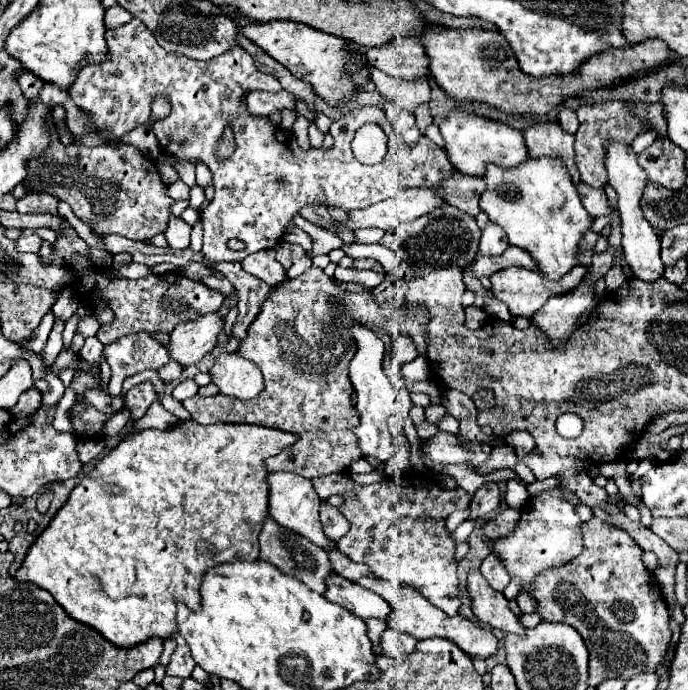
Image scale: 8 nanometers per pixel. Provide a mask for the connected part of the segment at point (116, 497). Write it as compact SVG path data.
M194 420L178 422L172 428L166 430L138 430L126 436L114 450L110 450L106 456L102 456L92 472L84 476L84 480L72 490L66 504L56 512L48 528L34 540L34 544L28 548L28 554L22 562L22 566L16 570L14 578L20 582L34 582L40 588L48 590L54 600L70 614L74 620L90 624L92 628L98 628L102 636L106 636L112 644L118 644L122 648L136 646L150 636L168 638L176 634L176 600L184 600L190 610L200 608L200 582L208 568L220 564L220 562L232 562L234 556L240 556L244 560L256 560L258 558L258 534L262 530L262 522L268 516L268 488L266 488L266 468L264 460L278 454L282 448L294 444L298 436L282 432L282 430L270 430L262 426L250 426L250 424L212 424L202 426Z

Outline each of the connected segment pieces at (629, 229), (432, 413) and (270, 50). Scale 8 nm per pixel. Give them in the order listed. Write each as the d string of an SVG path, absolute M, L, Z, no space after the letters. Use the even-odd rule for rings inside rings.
M608 140L606 142L606 154L604 154L604 166L608 172L608 184L616 190L616 210L622 220L622 248L628 260L628 266L632 268L634 276L640 280L658 280L664 274L664 262L660 260L660 238L656 236L654 228L646 222L640 210L640 198L642 188L648 184L646 172L636 162L636 152L630 144Z
M430 404L430 406L426 406L426 420L432 422L432 424L436 424L444 414L446 414L446 408L442 404Z
M290 20L250 22L238 28L238 32L246 36L248 40L252 40L262 50L266 50L266 54L270 54L274 60L286 66L296 78L310 82L314 92L318 92L318 96L324 98L332 106L340 102L348 102L346 96L356 90L354 84L350 84L350 76L346 76L346 64L350 62L350 68L354 68L354 64L358 64L358 56L354 56L346 48L346 42L338 40L336 36L318 32L306 24L298 24Z

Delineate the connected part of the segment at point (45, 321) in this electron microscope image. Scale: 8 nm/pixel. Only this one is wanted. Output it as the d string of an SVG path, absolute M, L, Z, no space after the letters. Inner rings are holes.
M48 310L46 316L42 318L40 326L38 326L38 328L32 332L32 336L30 336L30 350L32 350L32 352L42 352L42 350L44 350L52 326L54 326L54 312Z

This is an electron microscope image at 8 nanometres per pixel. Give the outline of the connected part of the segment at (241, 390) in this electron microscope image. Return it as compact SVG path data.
M238 352L220 354L210 370L210 376L222 394L238 400L252 400L264 388L264 376L260 368L242 358Z

